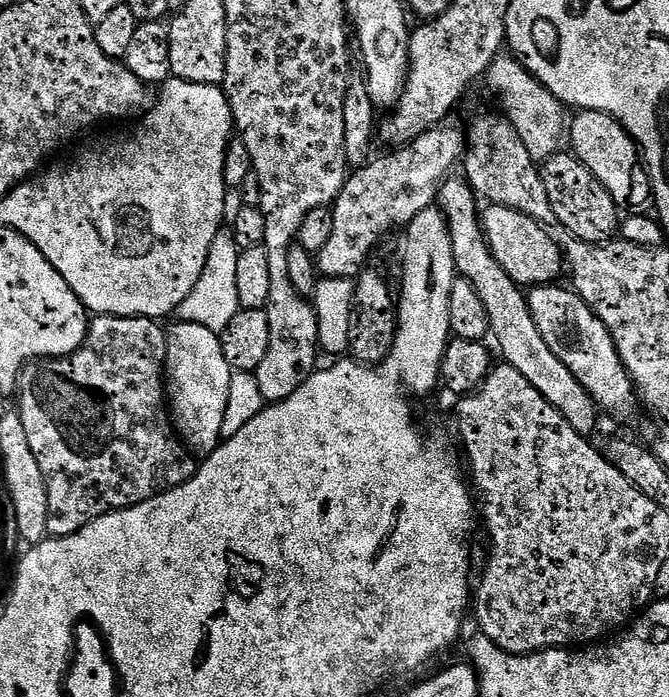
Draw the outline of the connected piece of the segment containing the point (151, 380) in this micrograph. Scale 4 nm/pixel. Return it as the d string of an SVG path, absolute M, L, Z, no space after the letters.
M96 316L95 319L89 323L88 338L84 347L79 348L77 352L73 352L71 356L62 356L59 358L48 358L39 365L40 368L36 372L36 408L23 408L19 409L20 417L22 418L22 426L26 426L27 438L30 439L31 449L34 450L34 456L38 458L38 464L42 466L42 474L46 478L48 486L48 532L52 536L69 536L78 530L82 530L82 526L86 526L90 522L94 522L100 516L105 516L107 512L111 512L118 508L129 508L135 504L146 502L150 498L154 498L159 492L169 492L171 488L177 488L185 484L193 474L196 473L198 467L198 460L193 453L188 451L184 441L180 439L170 415L169 405L166 403L166 381L164 379L164 363L168 357L168 334L167 331L157 323L157 321L150 320L146 316Z

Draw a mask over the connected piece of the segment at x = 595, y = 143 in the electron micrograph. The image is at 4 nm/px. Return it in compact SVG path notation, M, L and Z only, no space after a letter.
M577 111L572 120L572 148L581 164L586 165L606 186L606 190L614 198L617 208L632 214L645 211L644 192L636 181L636 164L638 168L638 149L632 135L625 130L609 112Z

